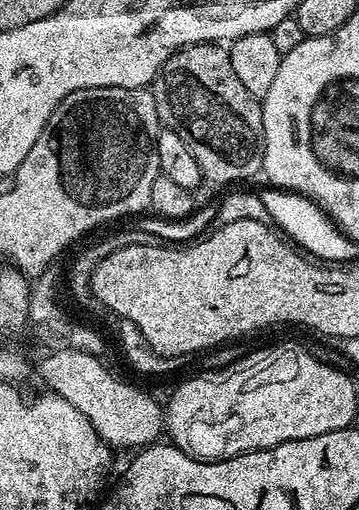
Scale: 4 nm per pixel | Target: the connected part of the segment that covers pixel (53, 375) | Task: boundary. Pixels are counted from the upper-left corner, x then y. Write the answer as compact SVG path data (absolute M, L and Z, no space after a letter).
M68 349L54 350L54 355L50 359L45 359L41 363L41 375L45 378L45 383L52 394L63 397L63 401L71 401L87 421L99 433L99 437L104 443L108 443L110 448L133 447L140 449L150 446L162 438L163 428L165 426L165 416L163 414L162 404L156 403L145 391L140 391L133 383L124 383L121 379L116 379L107 368L101 364L102 360L95 355L70 351Z

